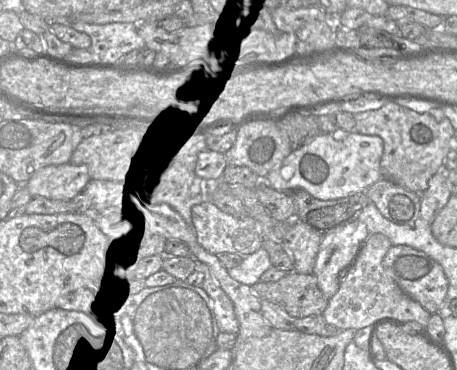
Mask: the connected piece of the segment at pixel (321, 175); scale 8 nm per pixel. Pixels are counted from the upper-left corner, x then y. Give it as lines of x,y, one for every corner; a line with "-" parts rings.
342,129
332,134
320,132
308,143
292,150
266,178
271,187
280,191
301,188
320,200
338,199
366,192
367,188
382,179
382,155
383,141
379,136
344,132

